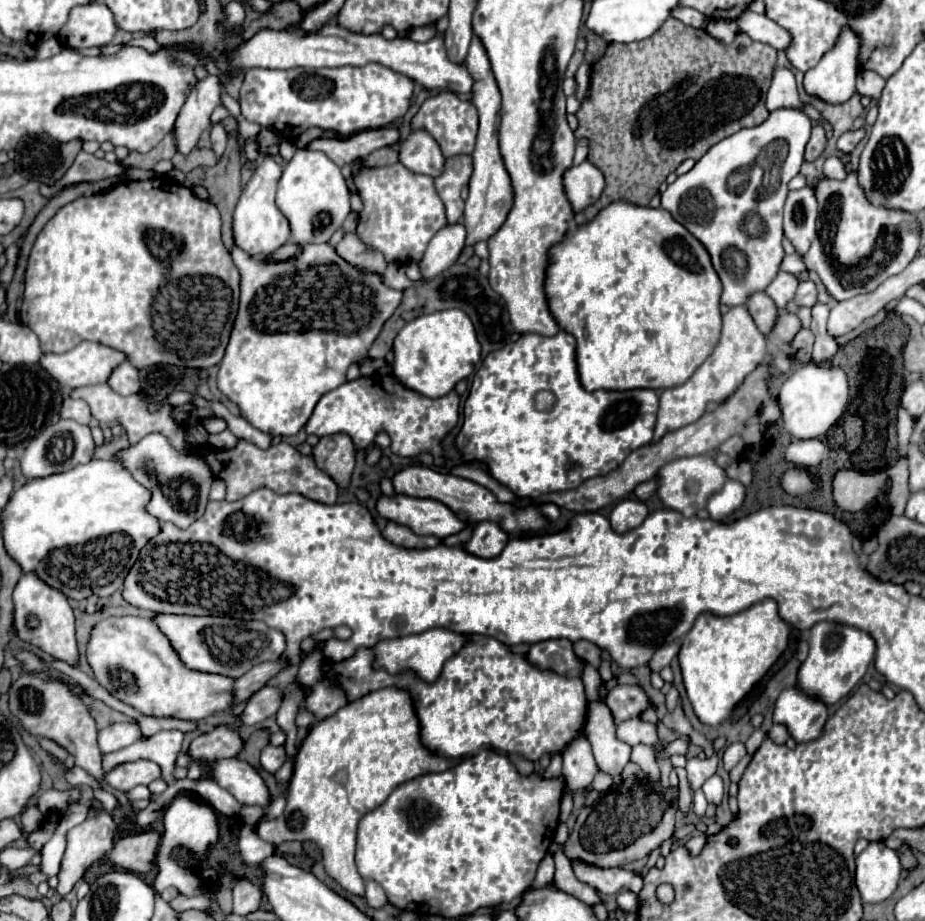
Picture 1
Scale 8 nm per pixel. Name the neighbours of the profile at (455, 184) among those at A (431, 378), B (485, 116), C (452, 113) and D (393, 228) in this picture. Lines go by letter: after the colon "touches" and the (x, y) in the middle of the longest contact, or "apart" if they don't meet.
A: apart
B: touches (472, 170)
C: touches (458, 154)
D: touches (440, 200)

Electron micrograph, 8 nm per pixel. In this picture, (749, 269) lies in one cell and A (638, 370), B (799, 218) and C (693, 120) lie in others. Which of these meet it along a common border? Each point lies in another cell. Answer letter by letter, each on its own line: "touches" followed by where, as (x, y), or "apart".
A: touches (702, 246)
B: touches (782, 214)
C: touches (732, 134)

